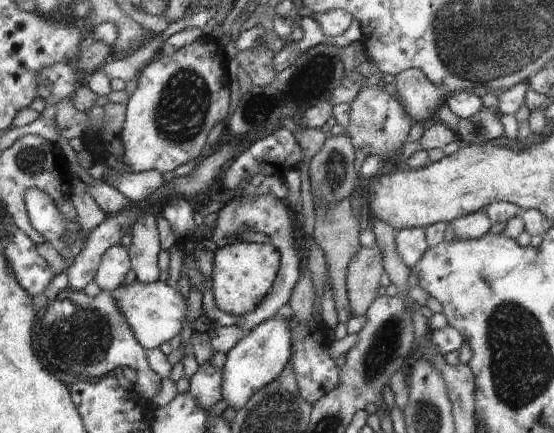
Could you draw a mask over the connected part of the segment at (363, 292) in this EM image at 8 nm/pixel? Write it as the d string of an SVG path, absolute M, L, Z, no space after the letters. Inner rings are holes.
M362 247L348 263L347 295L354 317L364 316L377 297L380 276L384 272L379 247Z

